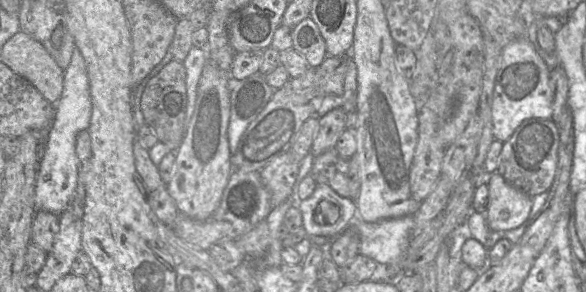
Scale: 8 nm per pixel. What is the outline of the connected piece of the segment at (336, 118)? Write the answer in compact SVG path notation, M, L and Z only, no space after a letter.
M335 108L322 117L318 117L319 126L311 146L311 153L316 157L329 149L335 148L337 141L346 129L347 113Z

